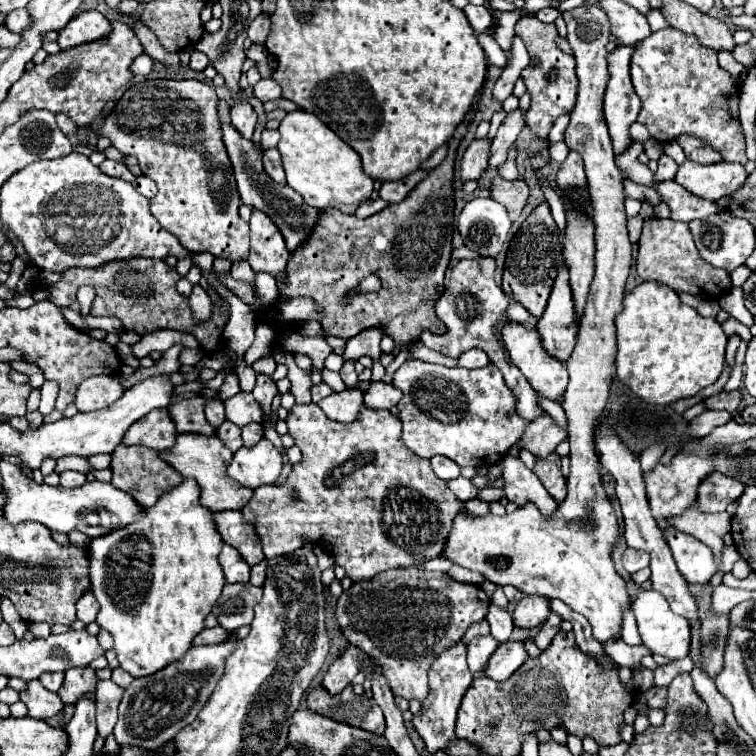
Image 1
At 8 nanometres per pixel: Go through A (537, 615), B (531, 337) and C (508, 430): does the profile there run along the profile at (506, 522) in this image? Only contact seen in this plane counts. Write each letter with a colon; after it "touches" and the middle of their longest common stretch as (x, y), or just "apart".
A: touches (536, 594)
B: touches (567, 377)
C: apart

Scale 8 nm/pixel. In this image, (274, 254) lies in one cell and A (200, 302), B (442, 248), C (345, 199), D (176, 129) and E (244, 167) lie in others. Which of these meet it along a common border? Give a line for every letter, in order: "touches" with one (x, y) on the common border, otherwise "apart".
A: apart
B: touches (284, 268)
C: apart
D: touches (249, 241)
E: touches (275, 224)

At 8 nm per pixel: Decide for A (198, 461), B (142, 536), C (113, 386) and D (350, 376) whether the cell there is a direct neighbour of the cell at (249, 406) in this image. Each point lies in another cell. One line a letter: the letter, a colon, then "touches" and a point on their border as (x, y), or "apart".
A: apart
B: apart
C: apart
D: apart

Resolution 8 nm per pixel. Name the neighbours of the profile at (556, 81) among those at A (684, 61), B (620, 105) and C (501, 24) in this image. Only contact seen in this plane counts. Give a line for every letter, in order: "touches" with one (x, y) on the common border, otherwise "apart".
A: apart
B: apart
C: touches (516, 24)

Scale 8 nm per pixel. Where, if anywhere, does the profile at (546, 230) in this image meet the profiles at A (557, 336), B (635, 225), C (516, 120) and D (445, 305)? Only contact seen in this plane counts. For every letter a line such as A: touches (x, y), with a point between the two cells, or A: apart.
A: touches (550, 293)
B: apart
C: apart
D: touches (504, 291)

